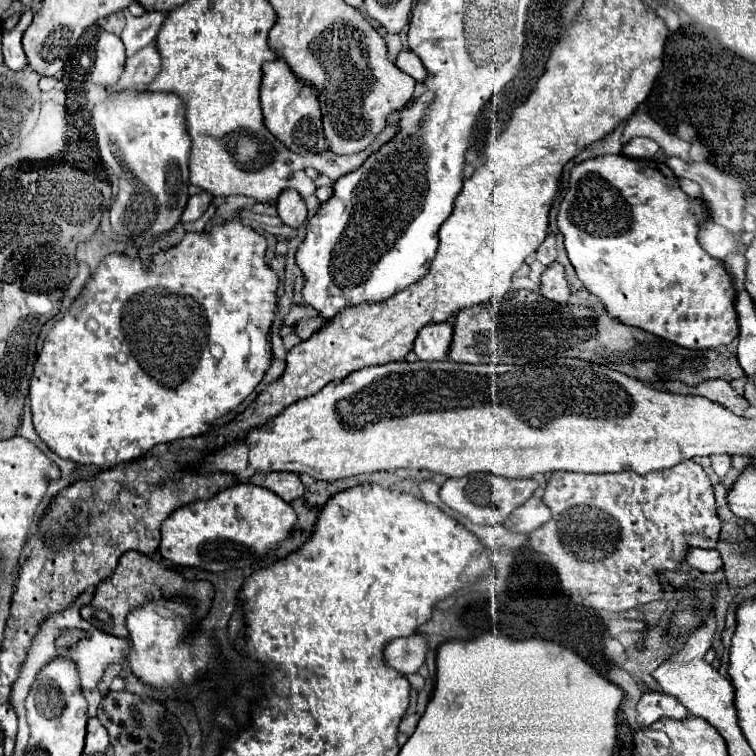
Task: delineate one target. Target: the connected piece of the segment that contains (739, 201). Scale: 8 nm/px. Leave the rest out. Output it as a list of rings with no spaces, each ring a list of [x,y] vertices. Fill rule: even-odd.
[[[667,158],[667,166],[679,176],[679,178],[687,178],[693,180],[701,186],[703,192],[703,200],[705,204],[709,204],[709,214],[711,218],[721,224],[723,228],[729,230],[729,234],[739,236],[743,234],[743,214],[745,214],[745,194],[743,194],[743,180],[733,176],[733,174],[725,174],[721,170],[717,170],[713,164],[709,162],[683,162],[679,158]]]

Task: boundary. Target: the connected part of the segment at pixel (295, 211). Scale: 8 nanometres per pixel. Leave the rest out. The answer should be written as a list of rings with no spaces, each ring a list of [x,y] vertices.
[[[285,190],[277,198],[277,214],[291,228],[301,228],[307,222],[307,206],[295,190]]]

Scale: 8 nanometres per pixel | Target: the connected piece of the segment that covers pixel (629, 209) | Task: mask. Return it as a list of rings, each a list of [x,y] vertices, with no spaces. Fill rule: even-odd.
[[[605,154],[605,156],[597,156],[597,158],[589,158],[585,162],[579,162],[571,168],[571,178],[569,178],[569,188],[567,194],[561,200],[561,208],[557,214],[557,226],[565,236],[565,250],[567,256],[577,272],[577,278],[585,284],[585,288],[595,294],[605,310],[621,320],[623,324],[641,328],[649,334],[655,334],[663,340],[669,340],[677,346],[683,348],[691,348],[691,350],[709,350],[709,348],[719,348],[723,344],[731,344],[733,338],[739,334],[739,326],[737,326],[737,314],[735,314],[735,286],[733,280],[729,278],[729,274],[723,268],[721,260],[711,258],[705,250],[701,250],[701,244],[697,242],[697,226],[707,218],[705,212],[705,204],[701,200],[689,198],[681,188],[677,178],[673,176],[673,172],[657,160],[635,160],[635,158],[627,158],[623,154]]]

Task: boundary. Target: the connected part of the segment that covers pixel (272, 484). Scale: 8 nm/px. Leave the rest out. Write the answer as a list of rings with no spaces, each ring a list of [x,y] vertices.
[[[269,472],[269,474],[257,474],[249,480],[255,486],[263,486],[271,492],[275,492],[279,498],[283,498],[285,502],[293,502],[295,498],[303,496],[303,484],[299,480],[297,474],[289,474],[289,472]]]

